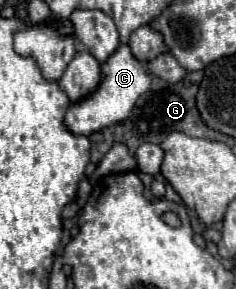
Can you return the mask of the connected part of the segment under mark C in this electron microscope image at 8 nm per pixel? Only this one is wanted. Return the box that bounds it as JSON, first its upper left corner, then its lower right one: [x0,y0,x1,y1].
[66,45,152,135]

